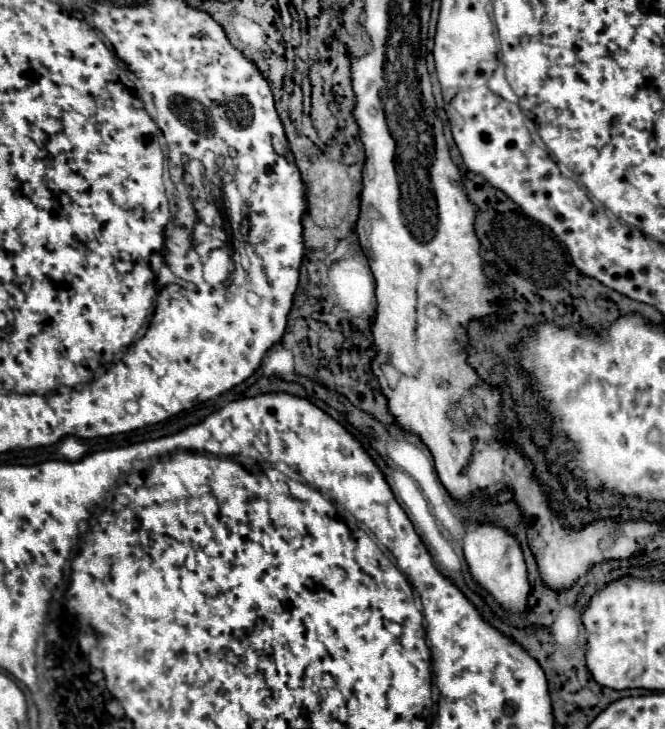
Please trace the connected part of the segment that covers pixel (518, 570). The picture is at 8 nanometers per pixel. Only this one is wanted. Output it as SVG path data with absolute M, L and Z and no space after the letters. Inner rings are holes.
M479 522L467 532L463 540L463 552L471 574L479 582L479 586L483 586L503 608L525 612L527 594L531 588L527 582L525 556L515 534L511 534L507 528L495 526L493 522Z

